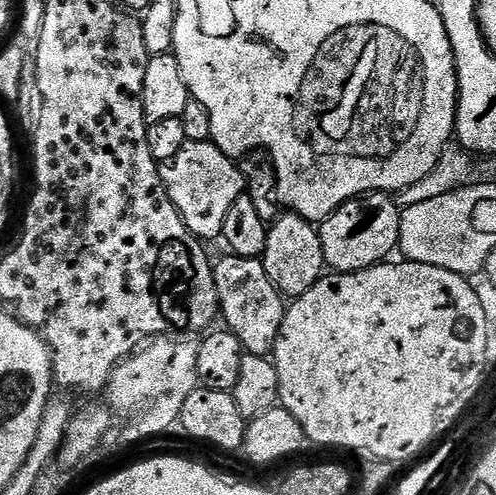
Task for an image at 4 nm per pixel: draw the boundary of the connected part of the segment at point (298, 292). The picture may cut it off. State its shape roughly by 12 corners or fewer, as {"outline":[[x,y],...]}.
{"outline":[[285,211],[268,226],[267,275],[301,297],[327,269],[318,226]]}

